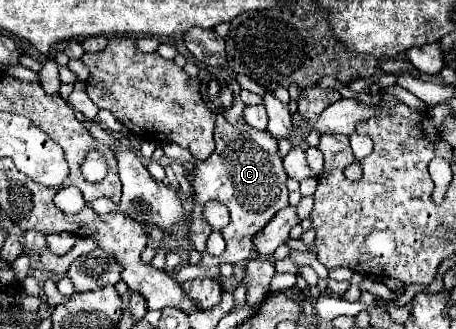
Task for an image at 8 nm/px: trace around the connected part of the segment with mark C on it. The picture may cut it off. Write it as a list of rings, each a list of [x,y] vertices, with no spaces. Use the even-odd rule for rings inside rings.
[[[221,114],[217,116],[215,122],[215,152],[205,162],[201,162],[201,166],[195,168],[193,174],[195,174],[193,178],[195,200],[193,200],[193,220],[191,220],[189,236],[195,248],[201,252],[201,262],[197,266],[187,266],[185,270],[171,274],[171,278],[179,284],[193,278],[219,278],[221,262],[237,264],[253,258],[257,254],[253,246],[255,234],[259,234],[279,210],[289,206],[287,204],[289,190],[285,186],[287,174],[277,154],[277,140],[269,132],[255,132],[255,128],[247,124],[229,124]],[[211,200],[223,202],[229,208],[229,216],[231,216],[229,224],[221,228],[227,248],[219,258],[207,254],[205,248],[205,242],[211,234],[211,226],[203,218],[203,204]]]

